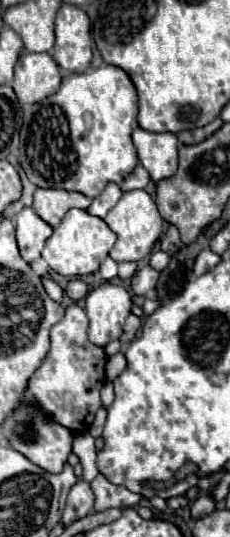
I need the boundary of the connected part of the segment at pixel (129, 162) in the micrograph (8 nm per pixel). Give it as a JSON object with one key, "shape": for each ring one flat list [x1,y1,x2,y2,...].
{"shape":[[101,65,63,77,55,95,23,109,19,151,27,179,41,189,77,191,89,199,101,195,107,183,121,185,139,163,131,143,137,114,137,91,123,69]]}

